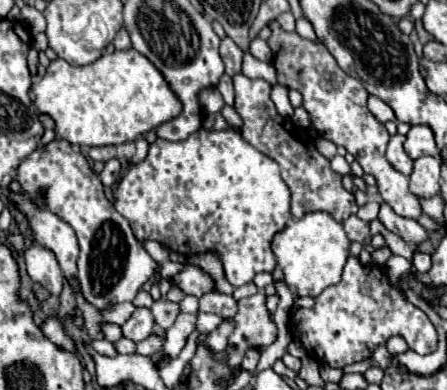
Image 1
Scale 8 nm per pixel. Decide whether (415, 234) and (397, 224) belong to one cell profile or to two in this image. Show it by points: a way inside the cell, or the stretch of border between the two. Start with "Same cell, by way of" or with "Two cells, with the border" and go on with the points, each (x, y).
Same cell, by way of (405, 233)

